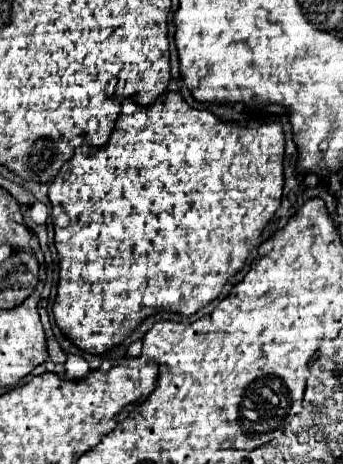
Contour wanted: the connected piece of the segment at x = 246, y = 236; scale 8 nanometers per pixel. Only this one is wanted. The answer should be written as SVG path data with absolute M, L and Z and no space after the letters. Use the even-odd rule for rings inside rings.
M165 91L151 107L137 107L137 103L133 103L131 99L125 99L123 105L121 105L121 115L119 115L119 119L117 119L117 125L115 125L115 131L111 133L109 143L107 143L105 147L101 147L101 149L93 149L93 147L87 147L87 145L81 147L81 149L75 149L73 159L69 159L69 161L61 167L59 175L57 175L57 177L53 179L53 183L49 185L51 221L53 221L53 229L55 229L55 247L57 247L57 255L61 255L61 259L59 259L59 285L57 285L57 297L55 297L55 303L53 303L53 315L55 315L57 327L63 331L63 335L65 335L67 339L71 339L71 341L73 341L81 351L85 351L85 353L105 355L105 353L109 353L113 347L121 345L123 339L129 337L129 335L135 331L137 325L141 325L141 321L145 321L147 317L155 315L157 311L173 311L173 313L179 313L179 315L183 315L183 317L189 317L189 315L197 313L201 307L209 305L213 299L217 299L219 293L221 293L221 289L223 289L223 285L229 281L229 277L233 277L235 273L239 273L239 271L243 269L243 265L245 265L249 253L259 245L259 237L261 237L265 225L271 221L273 213L277 211L277 207L279 207L279 203L281 203L281 189L283 189L283 149L285 149L285 139L283 139L283 129L281 129L279 123L261 125L261 127L257 127L257 129L239 127L237 123L223 123L223 121L219 121L211 111L191 109L191 107L183 101L181 93L175 93L175 91Z

